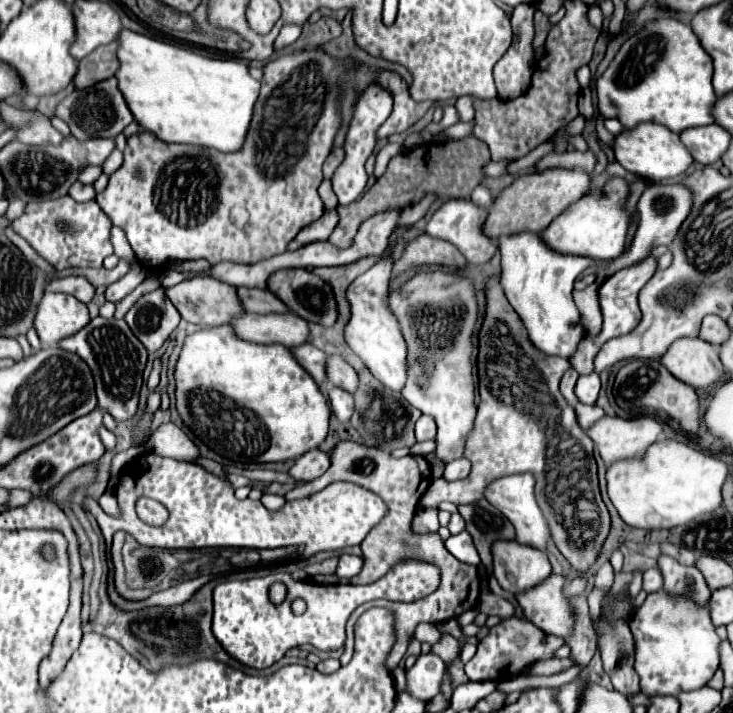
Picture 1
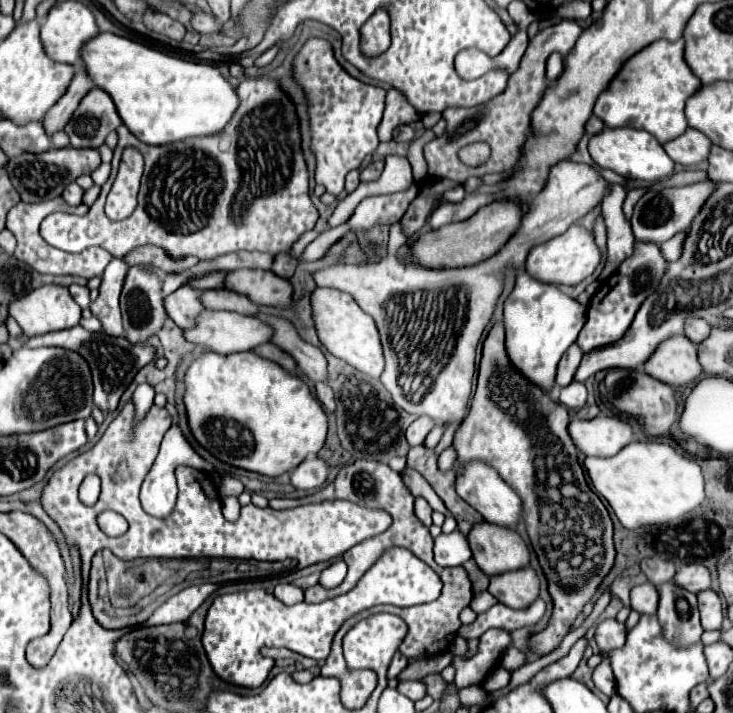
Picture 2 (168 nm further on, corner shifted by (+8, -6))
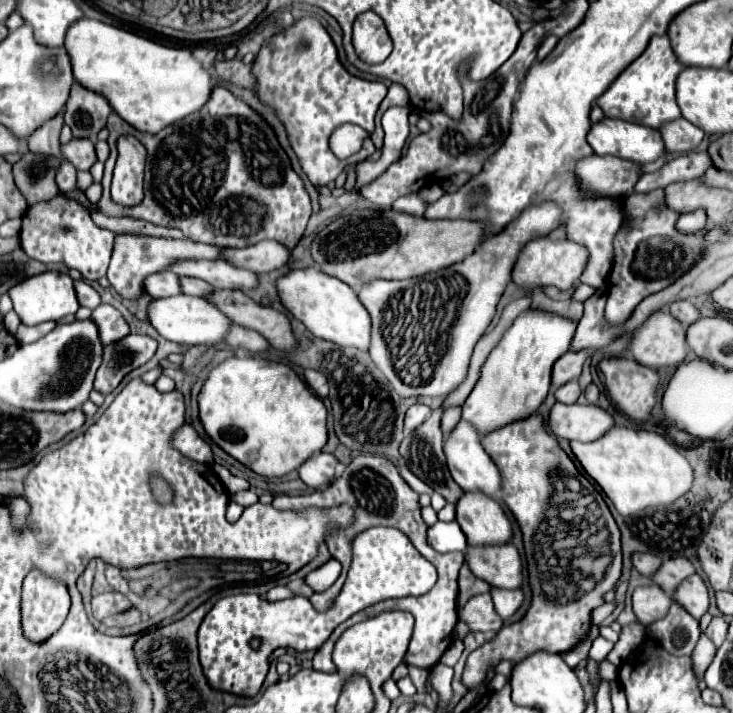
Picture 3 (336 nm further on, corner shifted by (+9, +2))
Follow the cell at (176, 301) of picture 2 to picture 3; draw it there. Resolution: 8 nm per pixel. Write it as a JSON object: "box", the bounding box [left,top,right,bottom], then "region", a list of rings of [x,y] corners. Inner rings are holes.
{"box":[144,271,180,299],"region":[[[162,271],[162,273],[156,273],[156,275],[148,275],[148,279],[144,279],[144,291],[152,299],[162,299],[162,297],[178,295],[180,293],[178,275],[170,273],[170,271]]]}

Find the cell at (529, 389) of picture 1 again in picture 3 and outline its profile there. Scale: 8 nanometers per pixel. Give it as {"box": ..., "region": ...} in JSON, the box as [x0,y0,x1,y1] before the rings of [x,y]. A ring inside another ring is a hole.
{"box":[464,413,622,689],"region":[[[534,413],[528,419],[510,423],[504,429],[488,433],[486,437],[482,437],[482,445],[502,475],[502,499],[506,507],[512,511],[522,531],[532,603],[520,621],[502,627],[492,641],[480,645],[468,655],[464,667],[464,685],[468,689],[482,683],[486,679],[488,669],[496,667],[500,661],[506,659],[510,663],[518,663],[520,659],[524,659],[524,643],[528,643],[530,649],[546,649],[550,653],[566,653],[574,649],[590,633],[590,611],[594,611],[604,603],[606,591],[614,589],[622,575],[620,529],[614,517],[610,515],[602,495],[584,475],[580,475],[580,471],[574,467],[570,457],[562,451],[558,439],[546,431],[542,417],[538,413]],[[566,477],[574,479],[574,489],[562,497],[560,491],[564,489],[560,487],[556,489],[556,481]]]}

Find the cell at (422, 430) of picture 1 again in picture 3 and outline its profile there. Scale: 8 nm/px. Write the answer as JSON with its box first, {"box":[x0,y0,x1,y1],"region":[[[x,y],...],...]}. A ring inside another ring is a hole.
{"box":[404,403,430,431],"region":[[[414,403],[408,411],[406,411],[406,421],[404,421],[404,427],[408,431],[414,431],[420,423],[424,423],[424,419],[430,415],[430,407],[428,405],[422,405],[422,403]]]}

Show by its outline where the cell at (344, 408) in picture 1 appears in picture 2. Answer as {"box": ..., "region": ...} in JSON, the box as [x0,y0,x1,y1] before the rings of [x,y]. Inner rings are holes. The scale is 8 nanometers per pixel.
{"box":[315,383,335,413],"region":[[[317,383],[315,385],[315,391],[317,391],[317,399],[321,401],[323,409],[329,411],[329,413],[333,413],[335,411],[335,397],[333,397],[331,387],[327,383]]]}

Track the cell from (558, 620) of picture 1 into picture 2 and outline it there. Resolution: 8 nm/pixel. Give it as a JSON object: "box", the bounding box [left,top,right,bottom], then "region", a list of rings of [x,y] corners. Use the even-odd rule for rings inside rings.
{"box":[489,567,539,609],"region":[[[531,567],[497,575],[491,577],[489,593],[511,609],[527,609],[535,599],[539,599],[539,577]]]}

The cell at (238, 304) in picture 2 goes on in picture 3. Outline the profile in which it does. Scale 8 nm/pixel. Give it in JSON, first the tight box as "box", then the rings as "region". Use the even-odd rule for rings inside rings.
{"box":[180,277,212,297],"region":[[[180,277],[180,287],[182,287],[182,293],[198,295],[198,297],[206,297],[212,291],[212,287],[206,281],[200,281],[194,277]]]}

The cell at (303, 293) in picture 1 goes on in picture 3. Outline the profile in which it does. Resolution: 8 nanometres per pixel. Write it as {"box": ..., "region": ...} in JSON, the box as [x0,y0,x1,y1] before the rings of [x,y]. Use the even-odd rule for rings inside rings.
{"box":[168,259,258,289],"region":[[[222,259],[214,261],[184,261],[184,263],[172,263],[168,271],[180,275],[180,277],[196,277],[206,283],[210,283],[214,289],[250,289],[258,283],[256,273],[232,267],[230,263],[224,263]]]}

